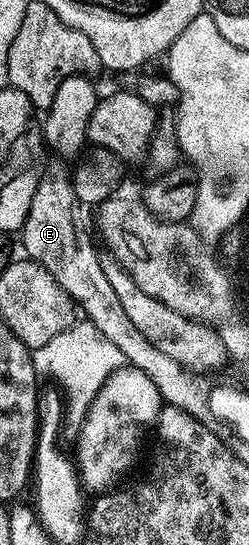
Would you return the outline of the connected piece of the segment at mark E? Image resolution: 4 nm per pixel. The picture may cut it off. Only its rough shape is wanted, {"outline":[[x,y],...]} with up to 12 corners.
{"outline":[[37,180],[19,239],[162,401],[211,429],[209,386],[127,318],[73,186]]}

